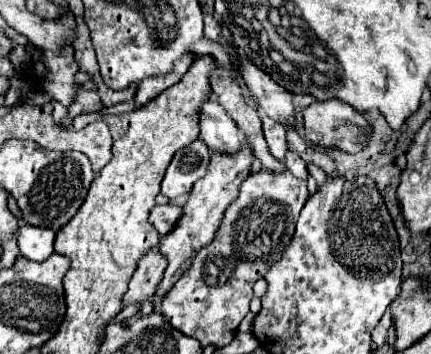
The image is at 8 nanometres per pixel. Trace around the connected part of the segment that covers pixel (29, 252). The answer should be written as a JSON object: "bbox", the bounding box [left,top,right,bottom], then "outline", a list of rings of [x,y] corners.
{"bbox":[18,224,54,262],"outline":[[[24,224],[18,230],[18,248],[24,258],[42,262],[54,252],[54,230],[46,226]]]}

